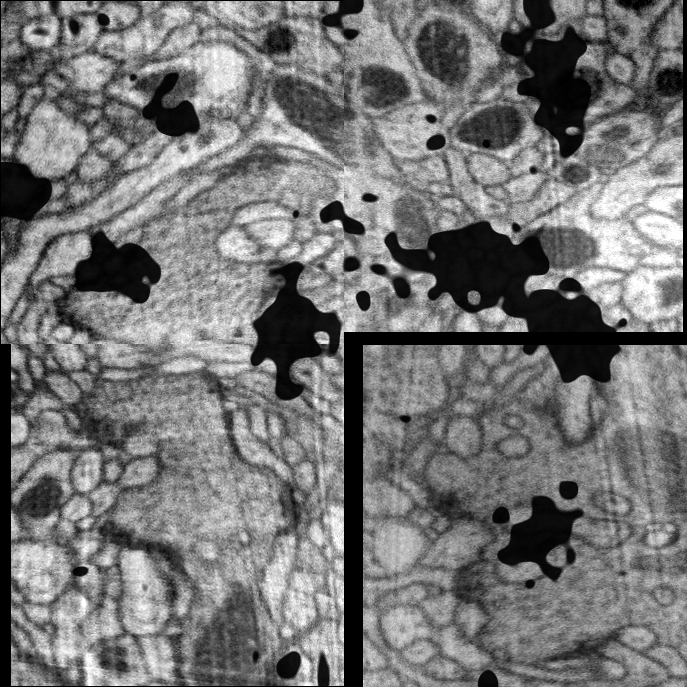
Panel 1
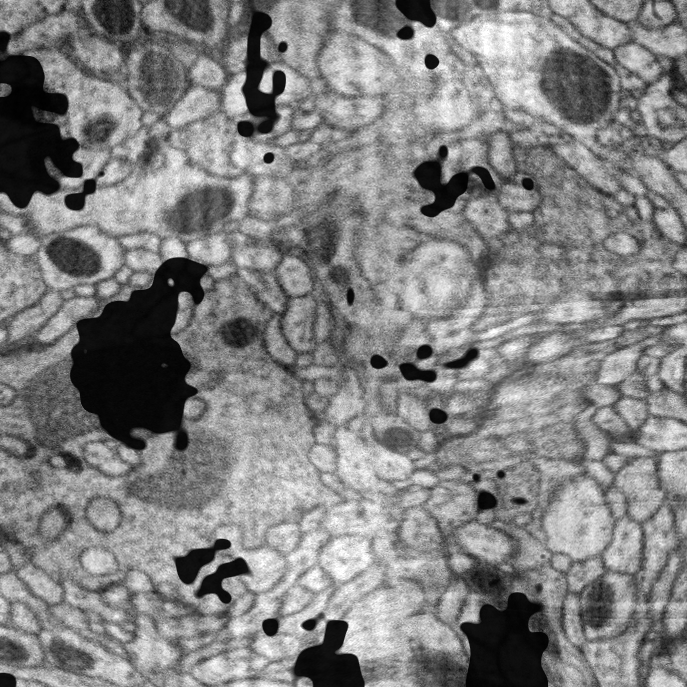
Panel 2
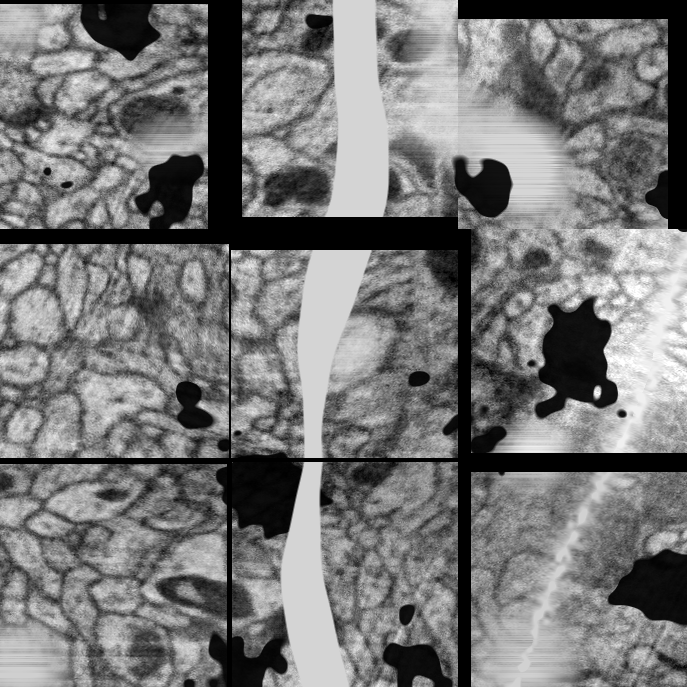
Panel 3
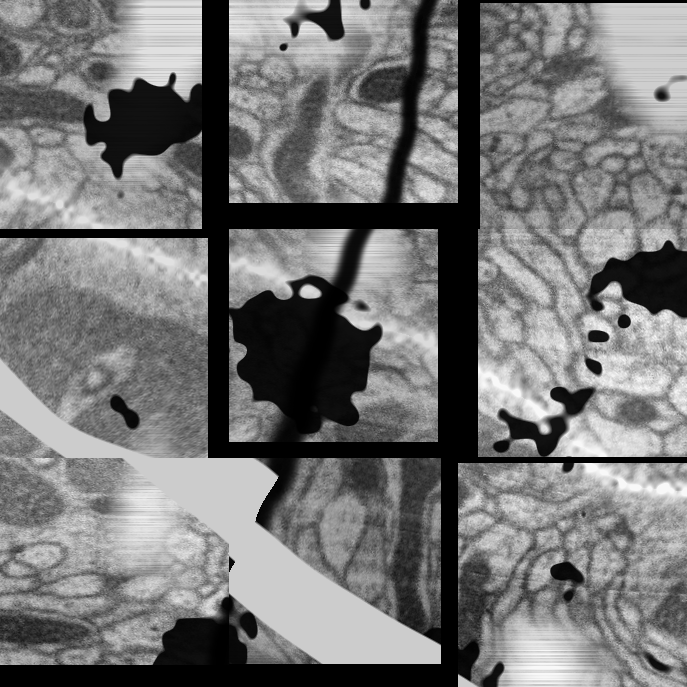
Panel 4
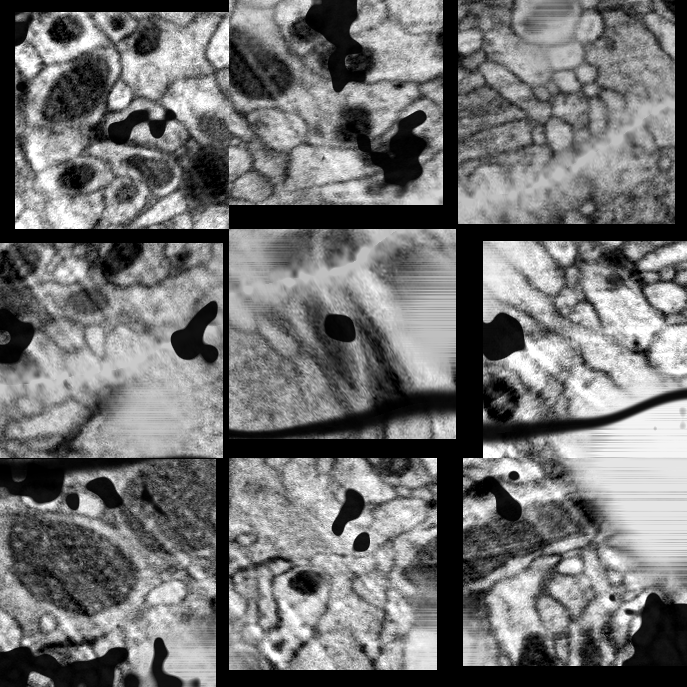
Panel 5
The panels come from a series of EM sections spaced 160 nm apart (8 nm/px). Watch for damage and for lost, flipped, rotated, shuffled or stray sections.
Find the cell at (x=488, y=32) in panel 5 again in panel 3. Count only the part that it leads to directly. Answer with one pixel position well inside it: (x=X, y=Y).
(x=166, y=41)

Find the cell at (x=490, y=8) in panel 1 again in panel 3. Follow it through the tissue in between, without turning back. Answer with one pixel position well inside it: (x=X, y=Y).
(x=541, y=41)

